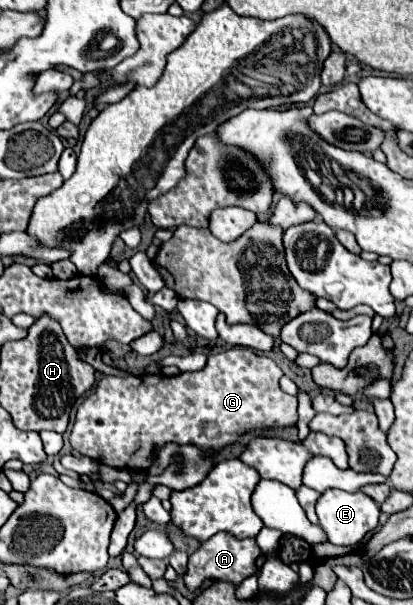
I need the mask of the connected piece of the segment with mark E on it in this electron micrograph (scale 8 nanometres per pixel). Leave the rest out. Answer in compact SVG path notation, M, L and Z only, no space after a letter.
M328 489L320 495L316 503L316 515L320 519L320 527L328 533L328 541L334 545L356 545L364 539L364 535L378 525L380 507L374 499L368 499L362 491L346 493L340 489Z

